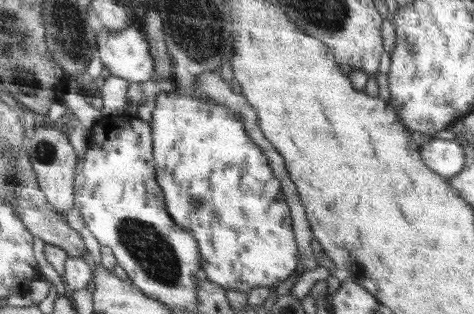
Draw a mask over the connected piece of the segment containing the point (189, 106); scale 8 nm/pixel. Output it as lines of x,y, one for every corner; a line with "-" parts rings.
174,92
160,93
154,99
154,102
155,106
151,120
148,122
151,127
156,179
165,195
165,206
170,217
178,225
182,225
197,236
198,245
201,247
202,252
202,269
206,272
207,279
226,290
232,289
248,293
257,287
276,287
286,277
292,277
290,273
296,273
294,269
296,269
296,263
298,263
298,257
296,257
298,253
296,253
295,233
292,231
291,211
286,203
280,180
274,177
270,168
269,159
261,151
257,143
254,143
252,137
246,133
239,113
230,111
227,107
207,99
201,99
198,96
186,97
186,95
177,95

